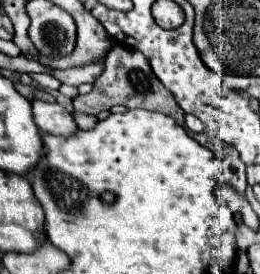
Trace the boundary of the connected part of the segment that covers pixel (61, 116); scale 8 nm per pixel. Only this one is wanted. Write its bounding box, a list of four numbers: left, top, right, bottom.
[30,99,78,135]

